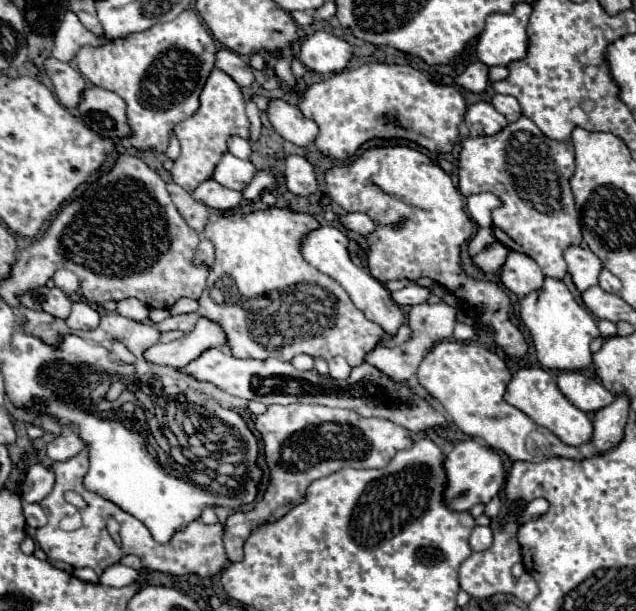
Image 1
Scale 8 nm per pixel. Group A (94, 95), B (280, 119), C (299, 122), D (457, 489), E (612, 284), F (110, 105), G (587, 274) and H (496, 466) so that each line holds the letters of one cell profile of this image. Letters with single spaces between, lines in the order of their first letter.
A F
B C
D H
E
G

